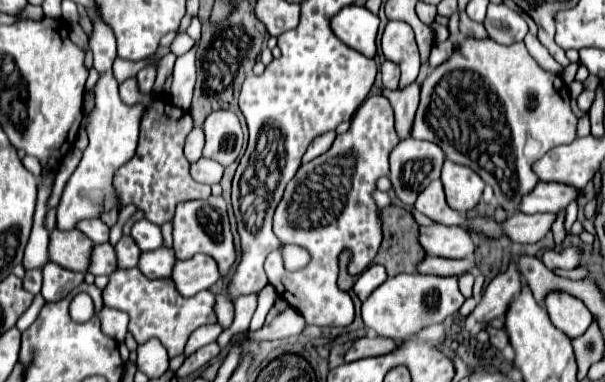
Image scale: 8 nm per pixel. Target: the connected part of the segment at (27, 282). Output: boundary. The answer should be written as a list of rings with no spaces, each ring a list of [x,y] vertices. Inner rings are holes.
[[[39,268],[39,270],[27,270],[27,274],[23,278],[23,286],[31,294],[39,294],[39,290],[41,290],[41,282],[43,282],[43,272],[41,270],[43,268]]]

